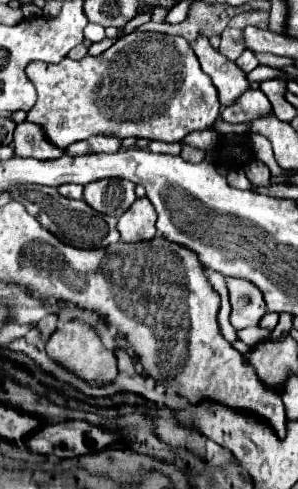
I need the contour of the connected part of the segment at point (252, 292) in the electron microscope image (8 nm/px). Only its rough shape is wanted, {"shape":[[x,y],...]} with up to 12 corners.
{"shape":[[225,277],[235,329],[257,325],[263,295],[251,281]]}

